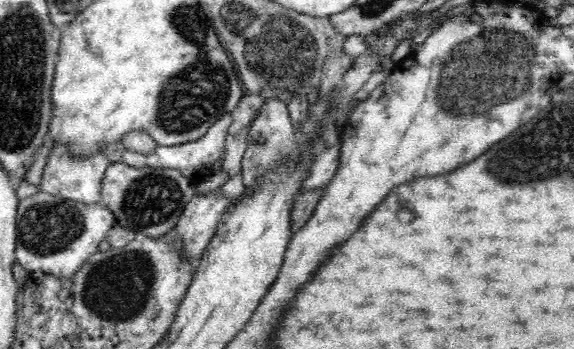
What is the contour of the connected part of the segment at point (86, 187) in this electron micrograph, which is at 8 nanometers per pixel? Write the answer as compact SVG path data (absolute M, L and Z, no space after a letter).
M58 145L54 149L56 151L50 155L50 161L46 161L46 167L44 167L42 191L54 197L62 197L66 201L82 203L82 205L102 205L102 183L108 167L112 165L106 159L106 155L100 151L100 153L94 153L92 157L72 157L68 151L68 145Z

